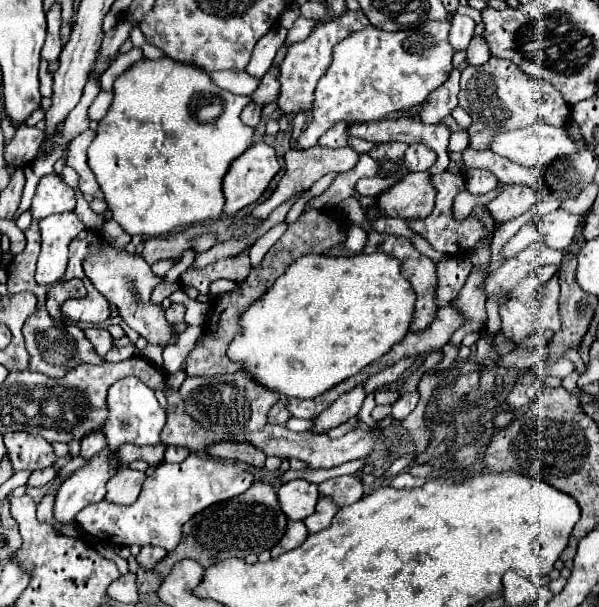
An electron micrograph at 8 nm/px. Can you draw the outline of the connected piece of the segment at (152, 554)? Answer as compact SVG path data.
M147 545L147 547L143 547L143 549L141 549L141 553L137 555L137 563L149 571L149 567L155 567L161 559L165 559L165 555L167 555L167 551L165 551L165 549Z

